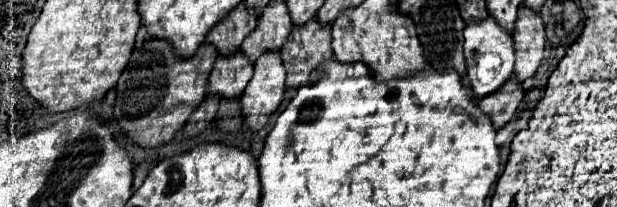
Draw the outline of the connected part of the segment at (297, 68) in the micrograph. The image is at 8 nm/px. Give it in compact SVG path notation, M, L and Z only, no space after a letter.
M316 19L308 25L294 25L280 55L286 67L286 87L300 87L310 81L312 69L332 57L330 25L320 25Z

